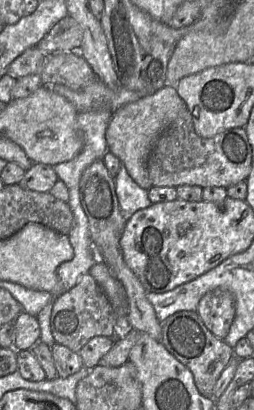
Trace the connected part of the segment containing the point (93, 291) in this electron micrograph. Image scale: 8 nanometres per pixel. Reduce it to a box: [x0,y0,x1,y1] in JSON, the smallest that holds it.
[50,274,121,353]

